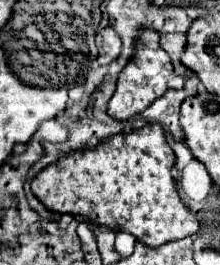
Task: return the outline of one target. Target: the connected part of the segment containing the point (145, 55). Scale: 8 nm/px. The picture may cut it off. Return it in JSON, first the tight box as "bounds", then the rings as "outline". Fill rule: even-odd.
{"bounds":[109,27,185,121],"outline":[[[141,27],[135,39],[135,55],[129,59],[125,69],[119,73],[117,89],[109,99],[109,115],[117,121],[127,121],[139,115],[155,97],[161,97],[167,89],[181,89],[185,85],[185,77],[175,75],[173,63],[169,55],[159,47],[159,35],[153,29]]]}

